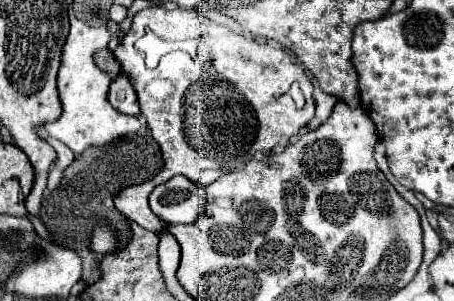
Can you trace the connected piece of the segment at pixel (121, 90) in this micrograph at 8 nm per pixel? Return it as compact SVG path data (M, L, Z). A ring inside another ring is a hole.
M120 74L112 80L110 84L110 104L124 112L124 114L130 114L130 116L138 116L140 112L140 104L138 104L138 98L136 98L136 92L132 88L132 82L126 74Z

